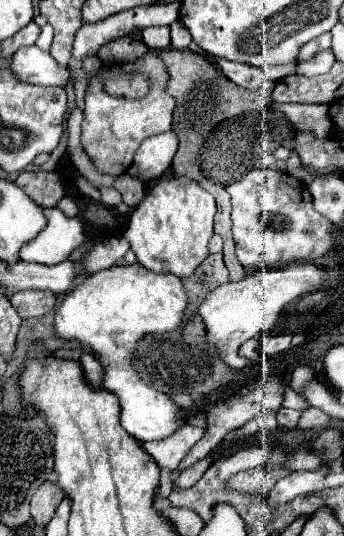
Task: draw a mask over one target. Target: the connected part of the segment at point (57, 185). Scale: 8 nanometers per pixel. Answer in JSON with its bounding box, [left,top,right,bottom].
[16,171,64,207]

